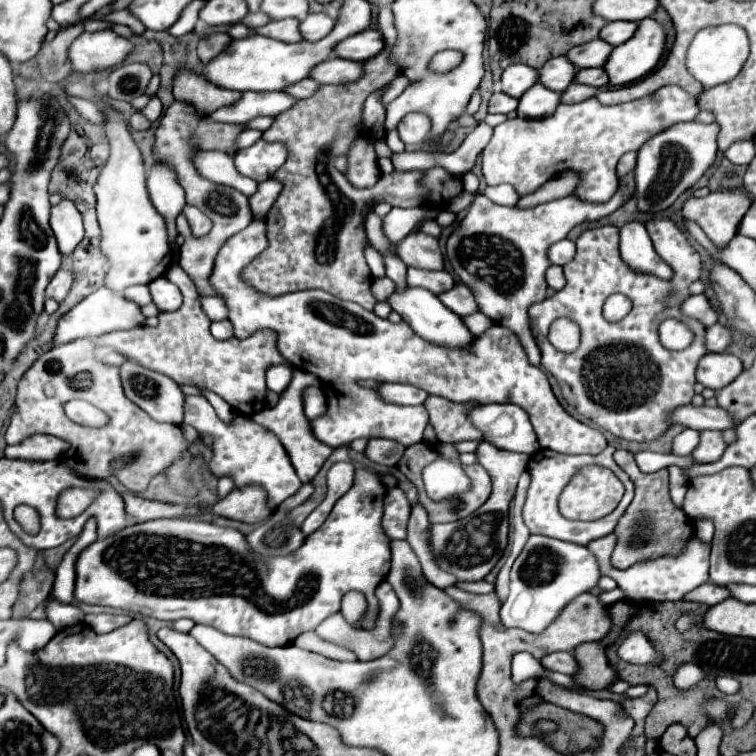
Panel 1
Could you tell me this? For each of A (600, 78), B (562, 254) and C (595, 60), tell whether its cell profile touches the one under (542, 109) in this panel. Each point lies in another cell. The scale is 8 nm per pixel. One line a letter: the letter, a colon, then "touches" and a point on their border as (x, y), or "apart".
A: apart
B: apart
C: apart

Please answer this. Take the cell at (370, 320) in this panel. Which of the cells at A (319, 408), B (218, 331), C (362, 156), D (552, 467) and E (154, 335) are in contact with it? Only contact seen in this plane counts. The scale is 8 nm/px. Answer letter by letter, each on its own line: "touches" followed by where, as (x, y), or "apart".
A: touches (326, 404)
B: touches (232, 326)
C: apart
D: touches (574, 454)
E: touches (275, 341)

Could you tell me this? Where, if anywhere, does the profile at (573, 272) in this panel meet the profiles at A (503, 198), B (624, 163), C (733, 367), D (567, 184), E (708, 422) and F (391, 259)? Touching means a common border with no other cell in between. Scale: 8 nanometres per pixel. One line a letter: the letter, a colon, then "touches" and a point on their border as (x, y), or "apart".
A: apart
B: apart
C: touches (696, 366)
D: apart
E: touches (675, 410)
F: apart

